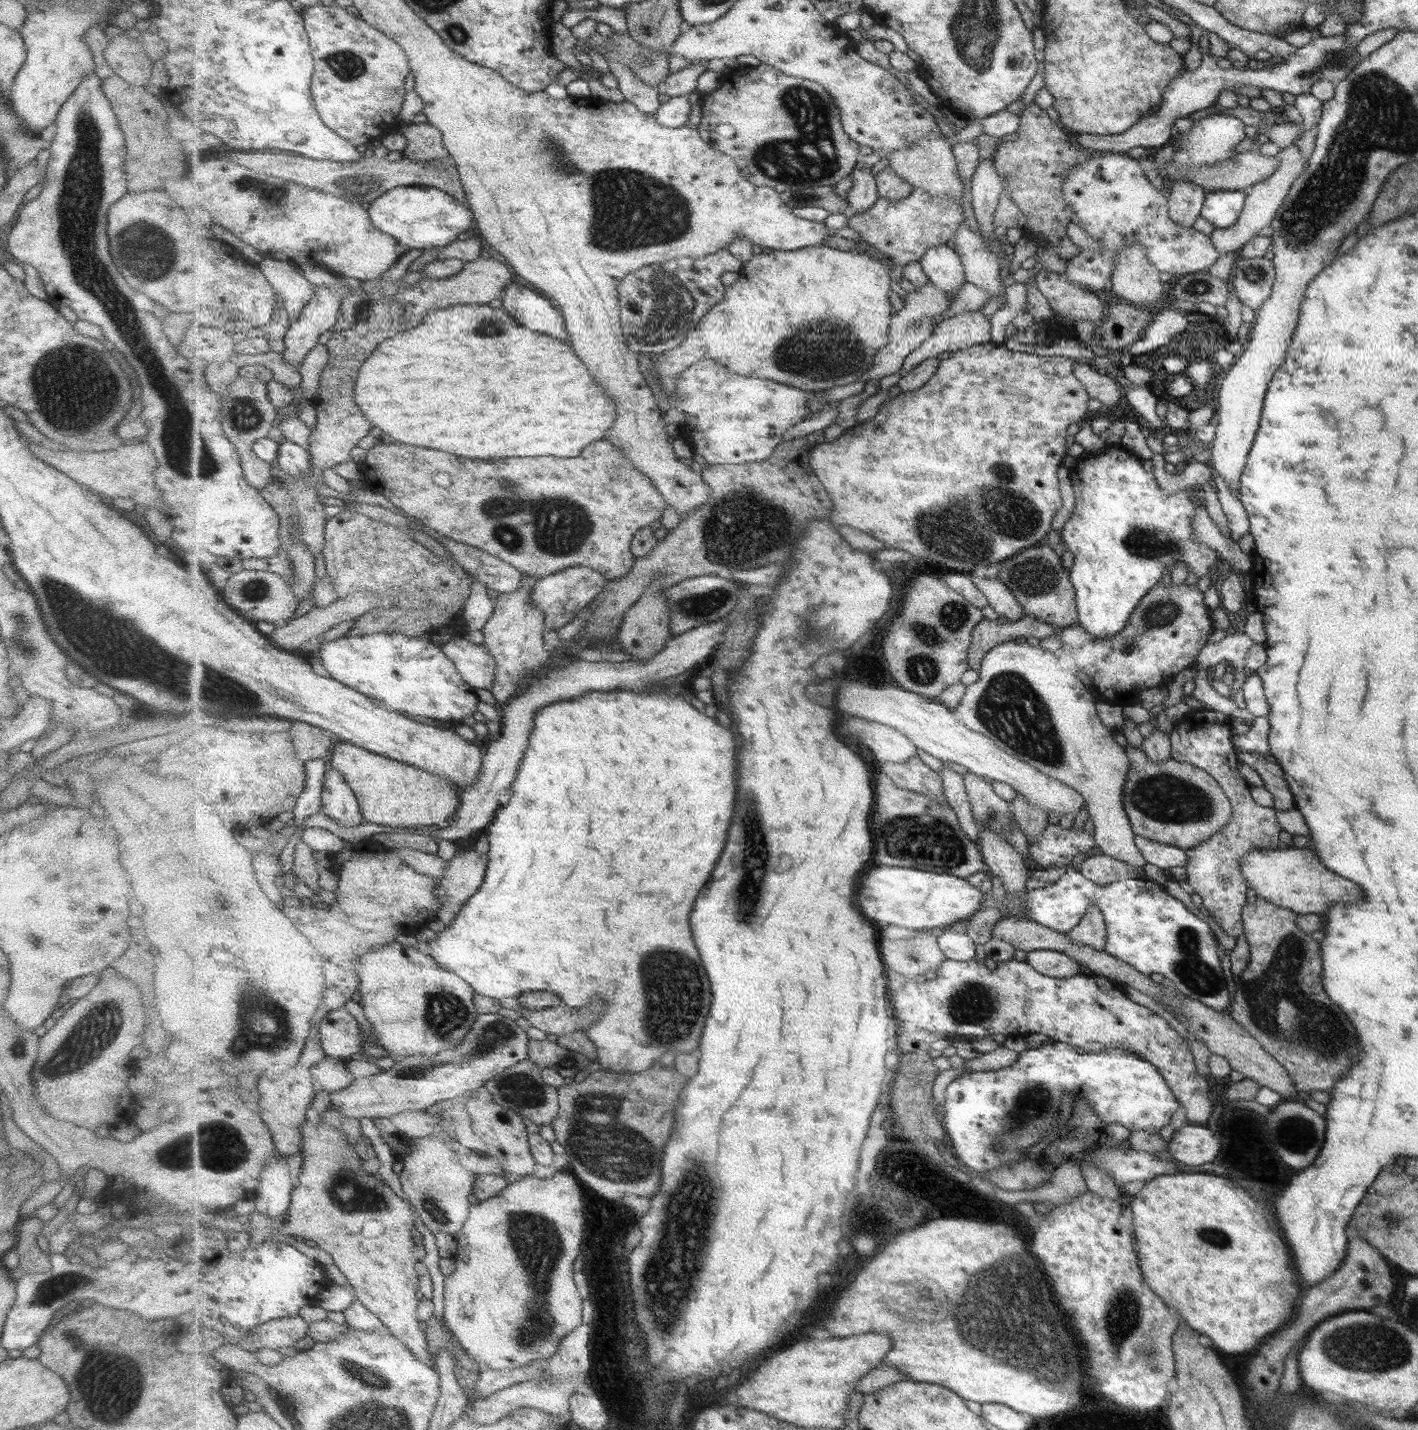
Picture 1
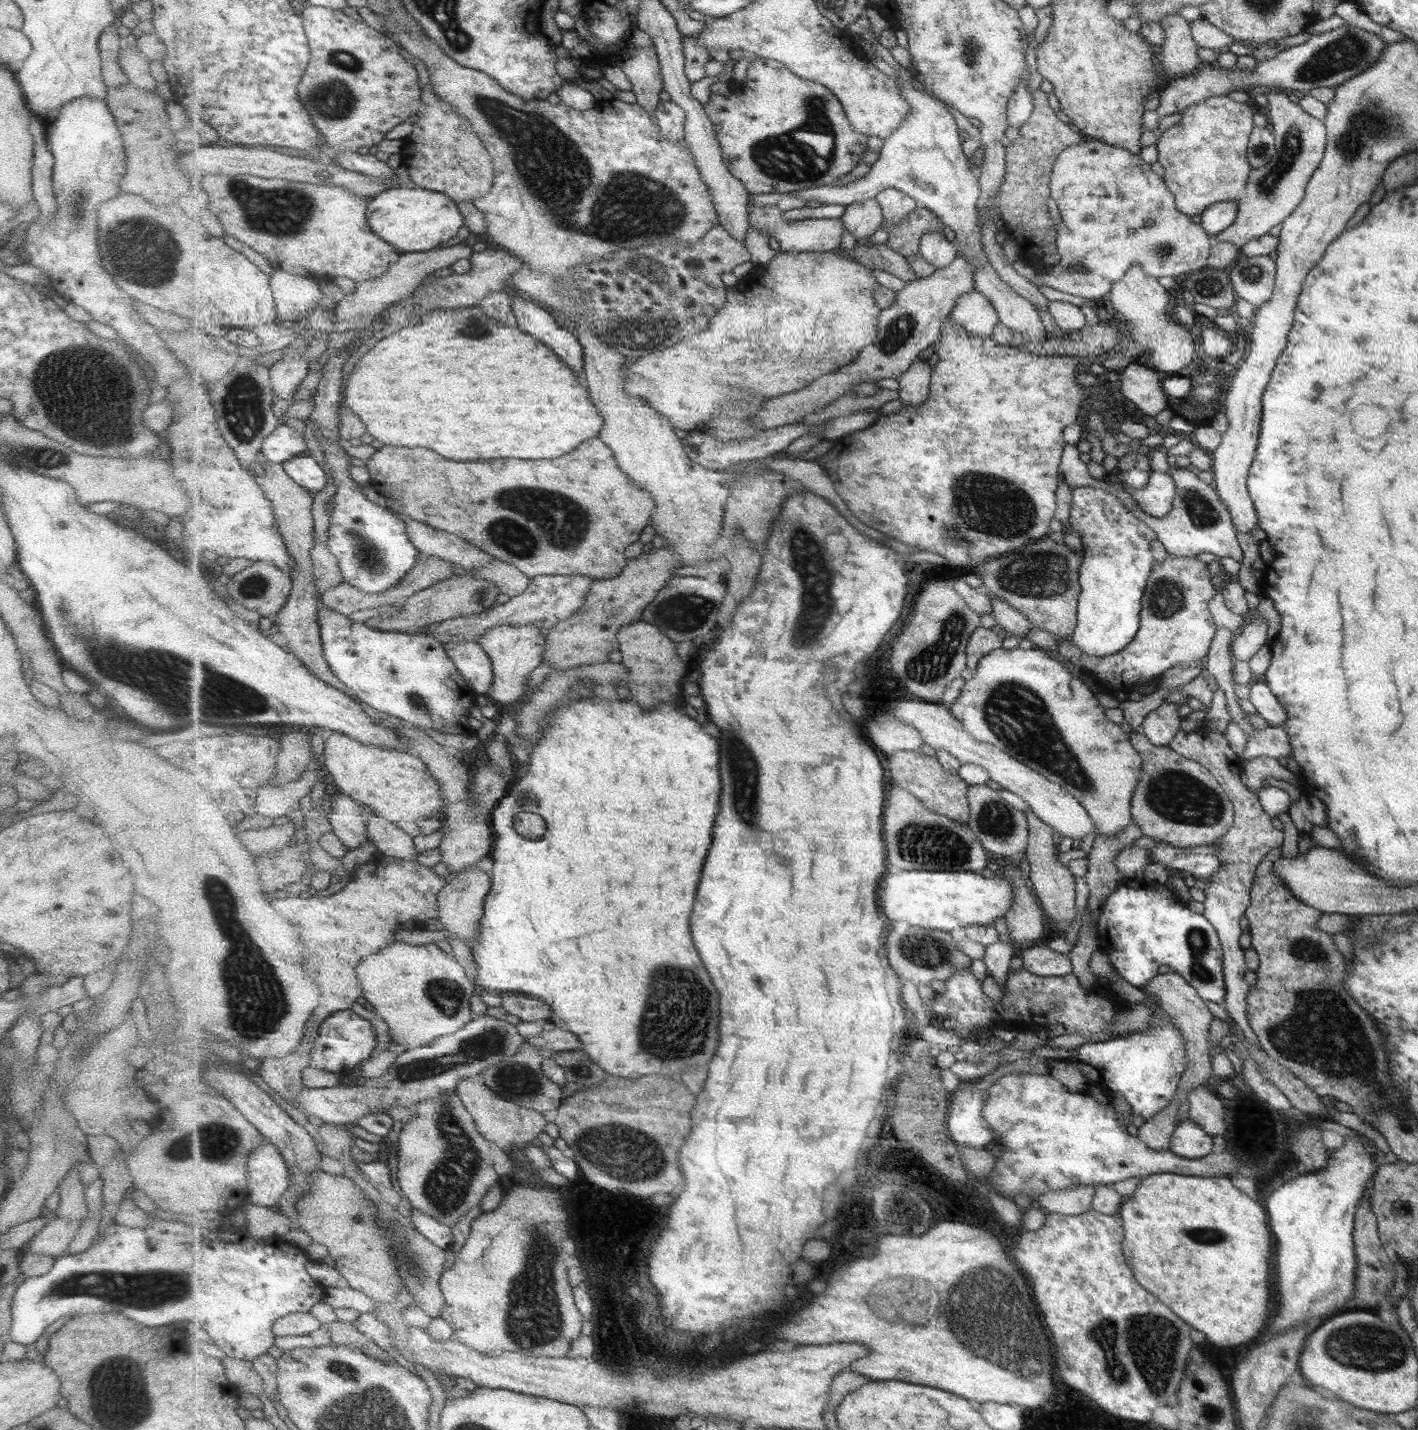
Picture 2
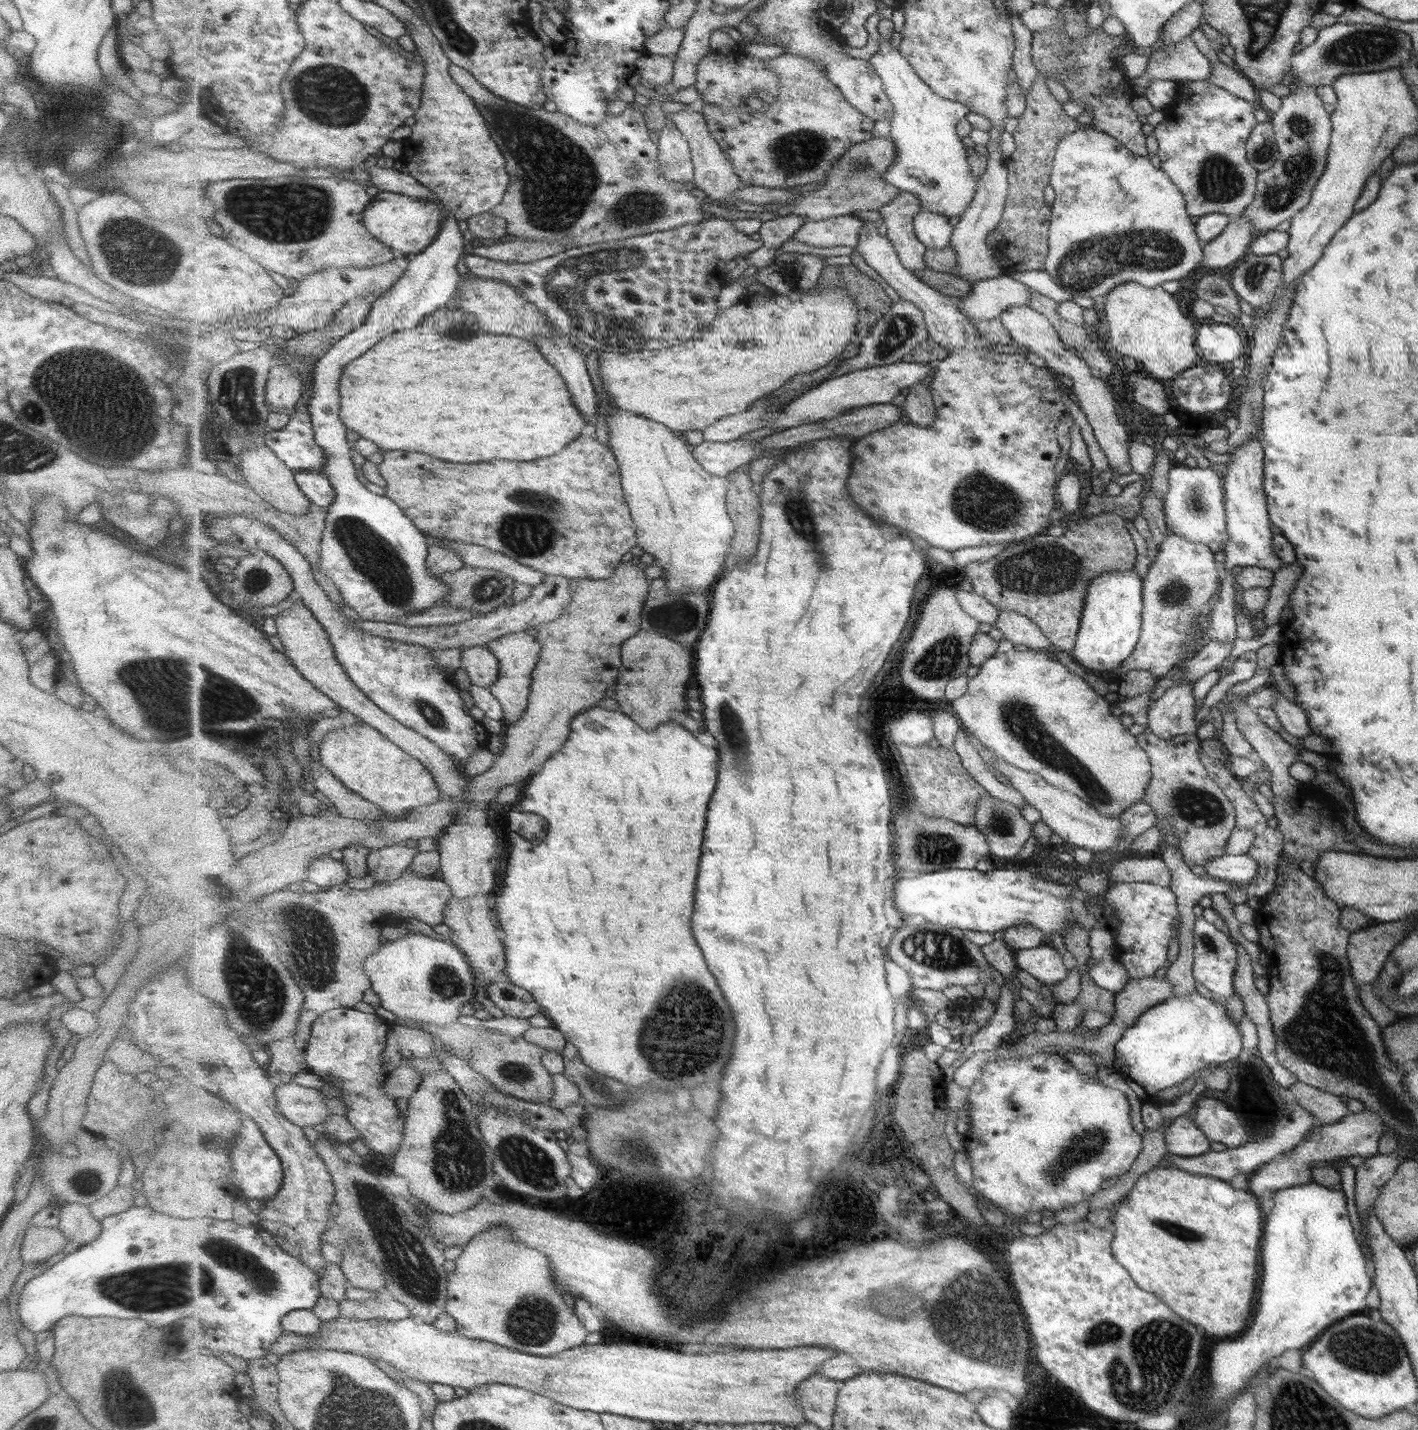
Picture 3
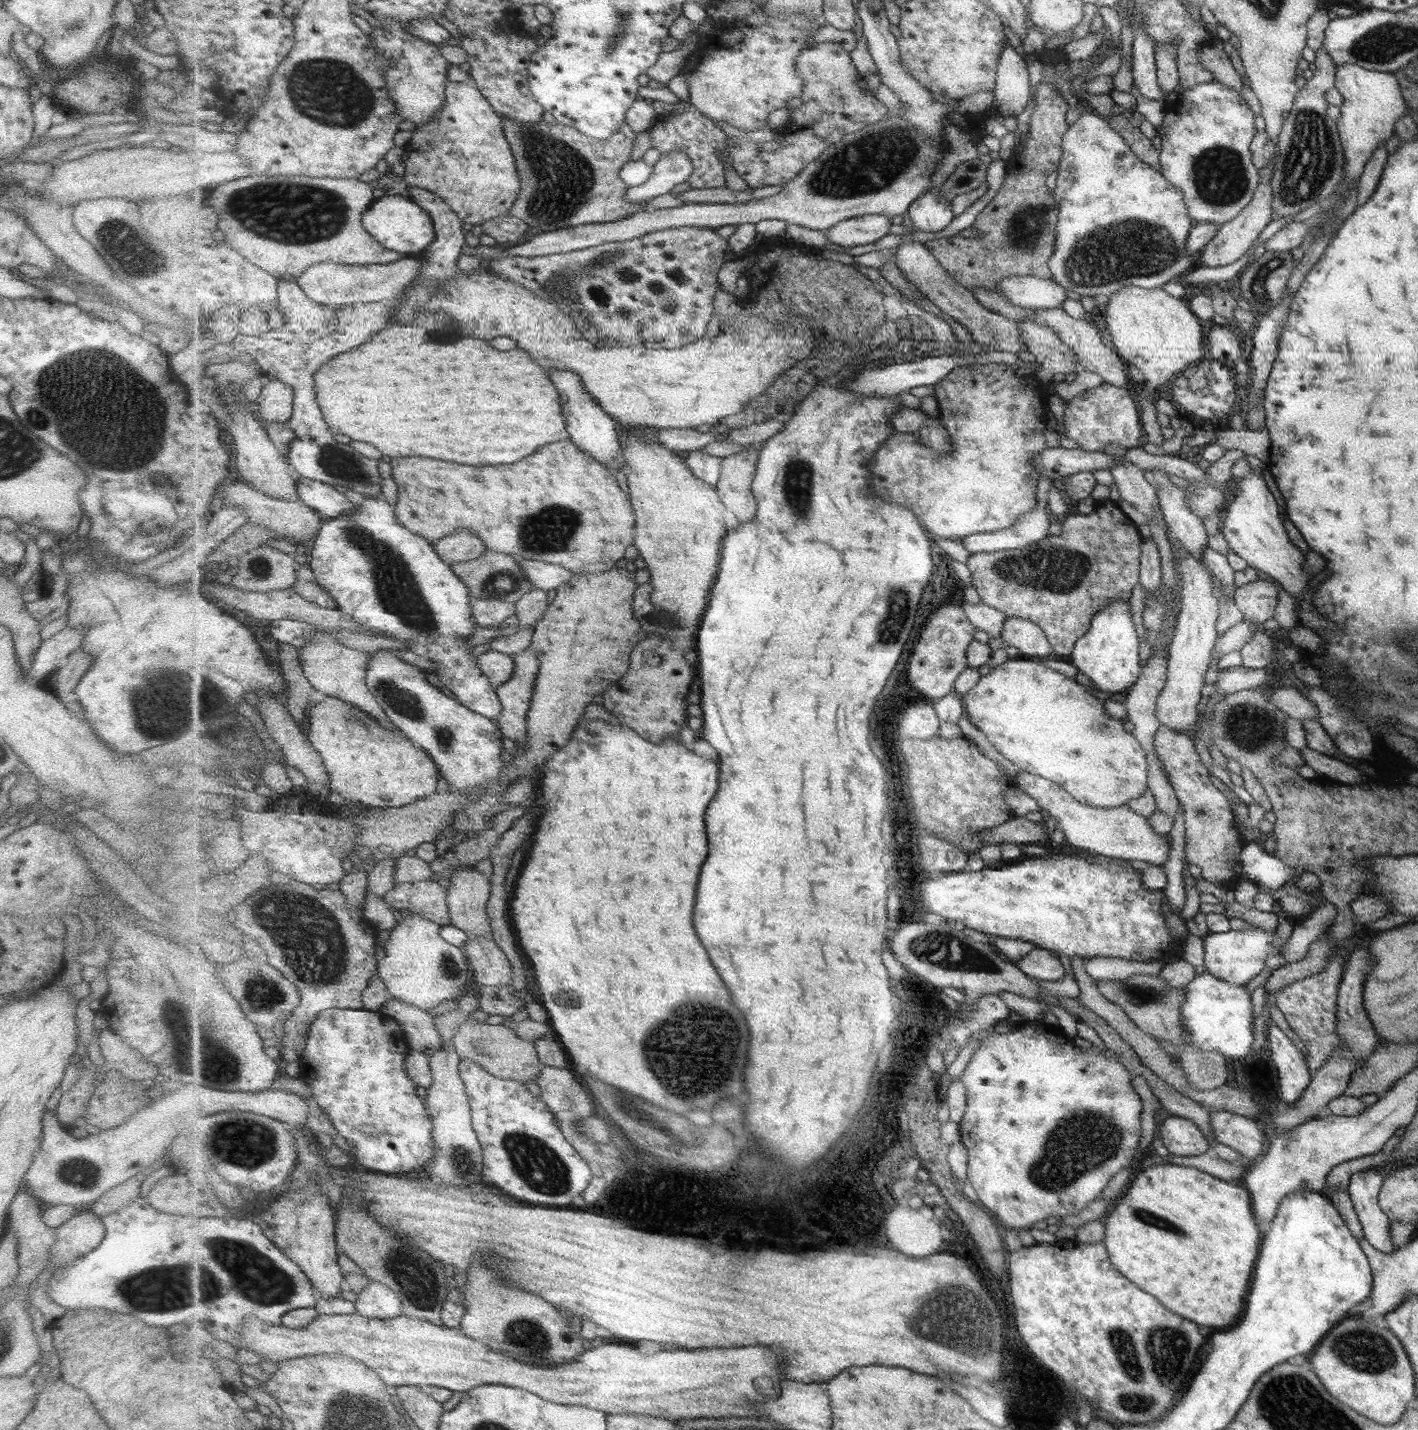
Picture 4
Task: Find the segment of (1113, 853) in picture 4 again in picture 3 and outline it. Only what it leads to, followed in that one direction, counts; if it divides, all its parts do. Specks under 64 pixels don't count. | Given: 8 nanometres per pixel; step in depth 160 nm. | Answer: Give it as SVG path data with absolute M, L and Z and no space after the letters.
M969 734L968 739L983 757L983 760L987 764L992 764L1001 776L1007 778L1009 786L1019 792L1024 802L1034 806L1039 811L1040 822L1045 823L1051 833L1057 835L1063 842L1068 842L1074 847L1083 848L1091 853L1111 850L1111 846L1115 846L1119 842L1119 836L1121 836L1119 814L1117 817L1103 817L1102 814L1098 814L1098 811L1093 806L1083 802L1083 799L1051 786L1038 774L1021 770L1019 767L1011 766L1003 759L997 758L995 751L989 750L975 735Z

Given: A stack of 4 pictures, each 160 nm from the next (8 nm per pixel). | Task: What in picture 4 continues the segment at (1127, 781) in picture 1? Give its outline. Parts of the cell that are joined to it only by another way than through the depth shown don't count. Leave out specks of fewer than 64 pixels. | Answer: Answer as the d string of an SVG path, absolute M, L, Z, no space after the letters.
M1159 725L1152 740L1152 752L1160 762L1166 781L1172 786L1178 803L1181 804L1185 827L1183 853L1188 865L1201 869L1201 876L1222 889L1232 887L1239 879L1231 870L1241 853L1241 840L1233 824L1233 810L1222 791L1213 784L1207 768L1195 752L1192 737L1177 733Z

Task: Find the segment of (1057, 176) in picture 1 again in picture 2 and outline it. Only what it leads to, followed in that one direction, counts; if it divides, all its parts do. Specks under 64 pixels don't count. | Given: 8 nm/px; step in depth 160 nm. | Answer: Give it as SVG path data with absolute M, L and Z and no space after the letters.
M1038 88L1030 93L1033 105L1030 117L1018 128L1019 137L1013 140L1009 148L1005 148L997 209L999 217L1005 221L1008 236L1015 240L1019 252L1023 254L1023 261L1040 272L1043 268L1057 264L1060 257L1056 250L1057 225L1047 211L1053 162L1063 149L1081 143L1085 137L1055 117L1043 91Z

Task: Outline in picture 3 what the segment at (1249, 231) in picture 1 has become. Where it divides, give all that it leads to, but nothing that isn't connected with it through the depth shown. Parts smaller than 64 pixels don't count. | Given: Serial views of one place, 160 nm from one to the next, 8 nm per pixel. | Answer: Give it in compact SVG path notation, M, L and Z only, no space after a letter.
M1302 86L1292 89L1288 96L1280 98L1277 111L1271 112L1269 123L1278 157L1269 168L1258 171L1254 198L1239 216L1250 222L1255 237L1273 230L1277 224L1297 214L1308 203L1313 185L1325 168L1332 126L1330 115L1324 111L1314 88Z

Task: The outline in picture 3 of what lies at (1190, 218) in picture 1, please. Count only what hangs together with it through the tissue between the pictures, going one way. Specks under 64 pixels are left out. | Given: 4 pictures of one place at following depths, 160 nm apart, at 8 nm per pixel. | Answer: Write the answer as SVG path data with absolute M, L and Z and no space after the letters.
M1205 81L1178 83L1174 101L1173 110L1177 116L1165 118L1165 122L1158 124L1152 132L1157 139L1156 154L1159 157L1161 169L1181 191L1186 201L1187 215L1202 217L1209 213L1221 213L1233 219L1239 218L1243 209L1254 198L1254 184L1258 174L1258 170L1253 169L1247 162L1245 152L1245 142L1253 126L1257 124L1253 118L1251 104Z

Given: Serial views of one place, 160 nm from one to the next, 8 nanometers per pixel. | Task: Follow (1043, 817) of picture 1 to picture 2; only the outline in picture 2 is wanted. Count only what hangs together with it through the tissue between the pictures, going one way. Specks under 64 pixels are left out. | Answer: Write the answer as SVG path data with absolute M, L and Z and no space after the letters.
M1025 809L1024 815L1027 820L1028 837L1024 853L1029 865L1031 886L1041 903L1042 911L1055 920L1055 926L1059 930L1065 932L1068 923L1075 916L1074 876L1069 872L1068 867L1063 867L1057 861L1053 838L1051 838L1054 831L1040 822L1030 809Z

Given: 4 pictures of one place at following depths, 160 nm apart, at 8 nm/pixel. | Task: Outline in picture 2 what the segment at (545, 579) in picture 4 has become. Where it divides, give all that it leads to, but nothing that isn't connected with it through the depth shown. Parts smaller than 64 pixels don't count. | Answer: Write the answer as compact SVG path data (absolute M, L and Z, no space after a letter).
M388 507L397 518L405 521L406 531L410 541L417 550L427 556L439 557L457 563L466 571L477 567L491 566L495 560L493 556L481 550L469 541L459 538L455 533L436 529L424 522L415 520Z

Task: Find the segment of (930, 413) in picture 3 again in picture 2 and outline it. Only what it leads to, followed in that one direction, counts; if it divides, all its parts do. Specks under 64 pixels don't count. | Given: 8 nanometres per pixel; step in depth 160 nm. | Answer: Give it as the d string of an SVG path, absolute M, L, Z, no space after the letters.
M916 361L911 369L902 375L899 383L900 400L906 409L919 408L929 398L934 366L929 362Z

